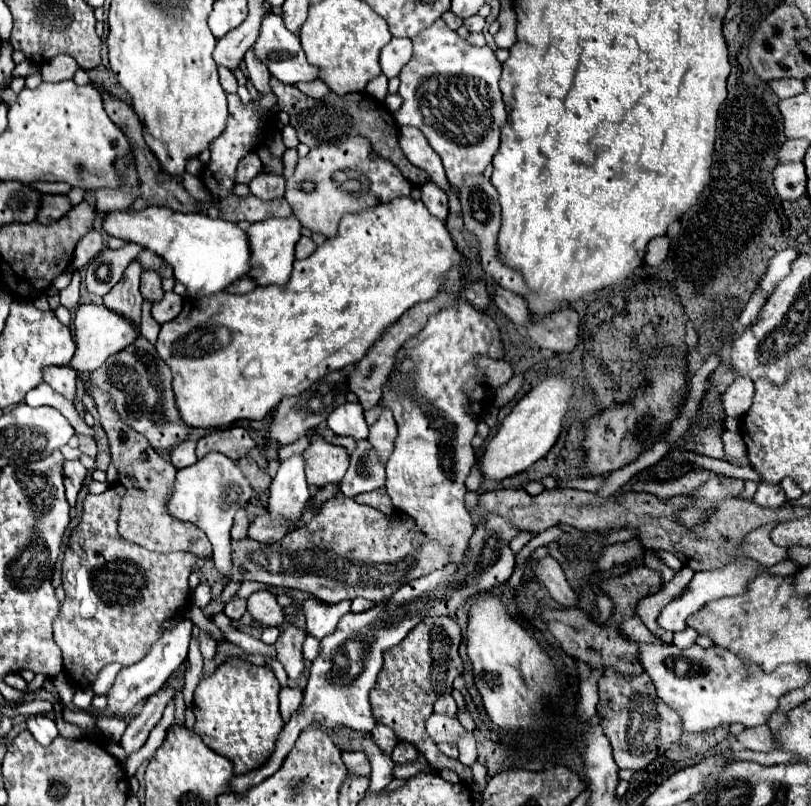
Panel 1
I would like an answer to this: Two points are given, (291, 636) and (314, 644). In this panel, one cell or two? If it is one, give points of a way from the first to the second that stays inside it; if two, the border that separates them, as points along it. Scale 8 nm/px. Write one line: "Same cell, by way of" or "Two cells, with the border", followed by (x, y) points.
Two cells, with the border (307, 634), (305, 643), (303, 644), (303, 654), (305, 655), (305, 662), (309, 664)

